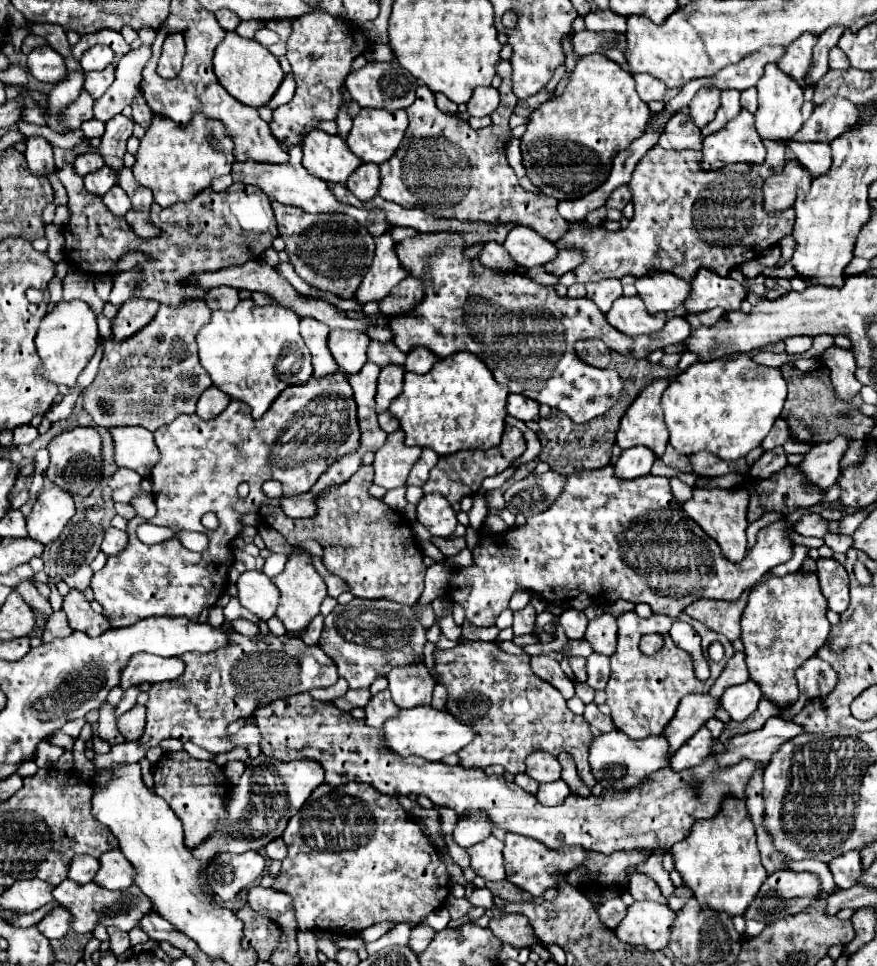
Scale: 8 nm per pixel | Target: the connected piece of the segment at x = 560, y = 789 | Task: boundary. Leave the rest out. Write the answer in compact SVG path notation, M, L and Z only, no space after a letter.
M562 779L552 781L552 783L542 783L540 789L538 789L538 793L536 793L538 801L544 803L544 805L558 805L568 795L570 795L570 789L568 789L568 785Z

